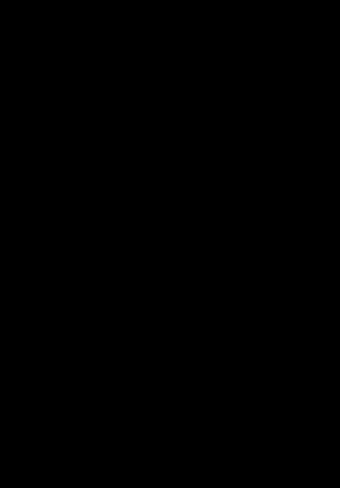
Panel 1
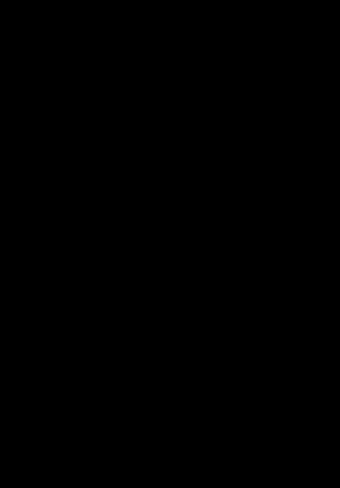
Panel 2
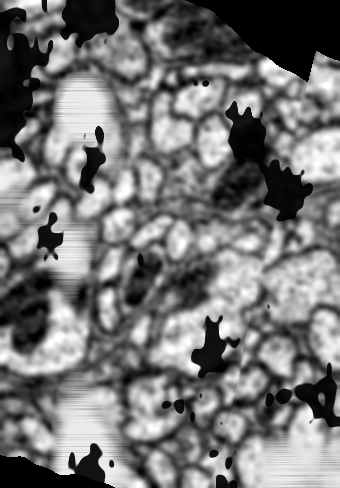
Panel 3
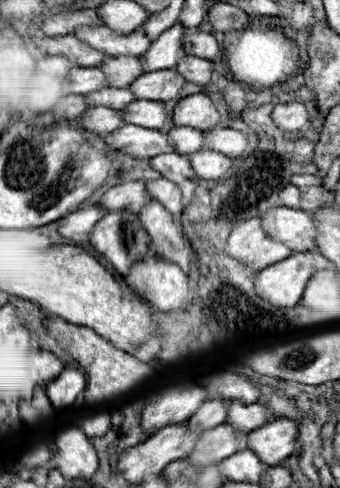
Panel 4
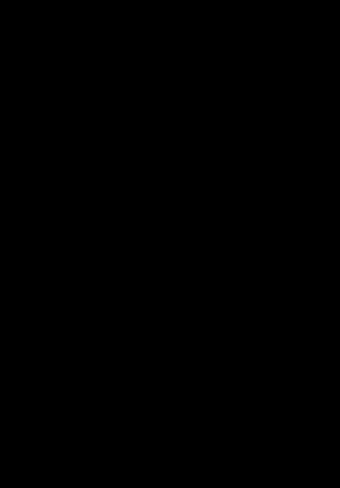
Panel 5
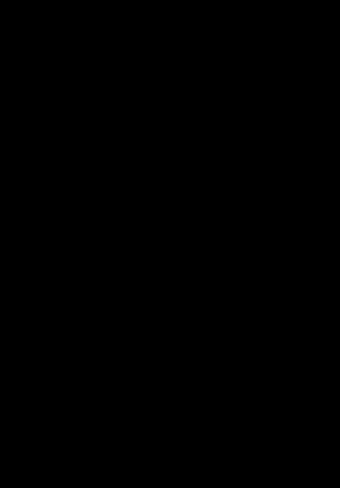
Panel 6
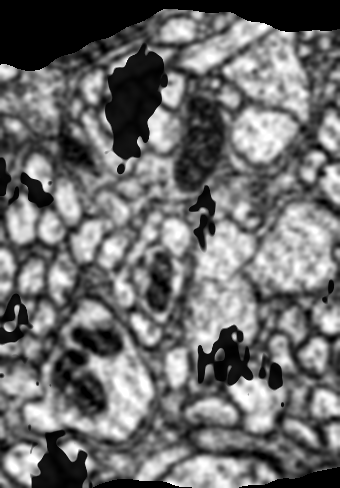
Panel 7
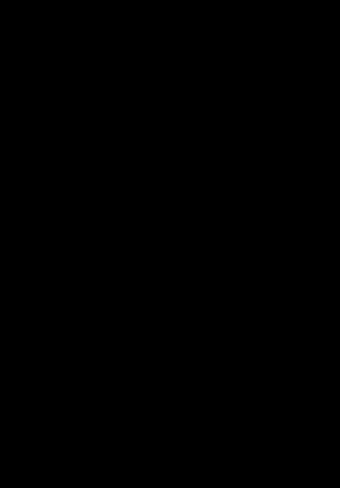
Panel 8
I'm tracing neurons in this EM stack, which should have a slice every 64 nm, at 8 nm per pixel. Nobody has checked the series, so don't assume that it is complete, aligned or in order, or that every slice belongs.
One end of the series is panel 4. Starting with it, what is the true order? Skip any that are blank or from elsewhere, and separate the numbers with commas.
4, 7, 3

